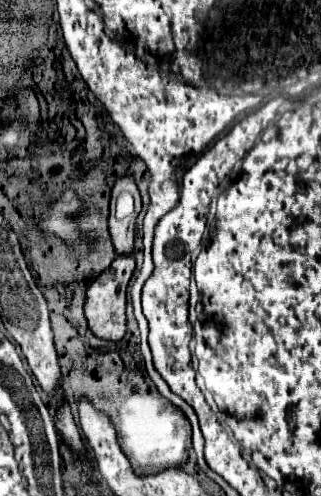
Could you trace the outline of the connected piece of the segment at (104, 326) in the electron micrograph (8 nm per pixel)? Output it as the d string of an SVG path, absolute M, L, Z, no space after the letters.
M134 254L116 256L116 260L110 264L110 268L104 270L104 272L92 282L90 290L86 292L84 312L86 312L90 330L92 330L98 338L114 340L114 342L116 342L116 340L120 340L120 338L126 334L126 314L124 314L124 308L126 308L126 288L128 288L128 282L130 282L134 270L136 270Z

